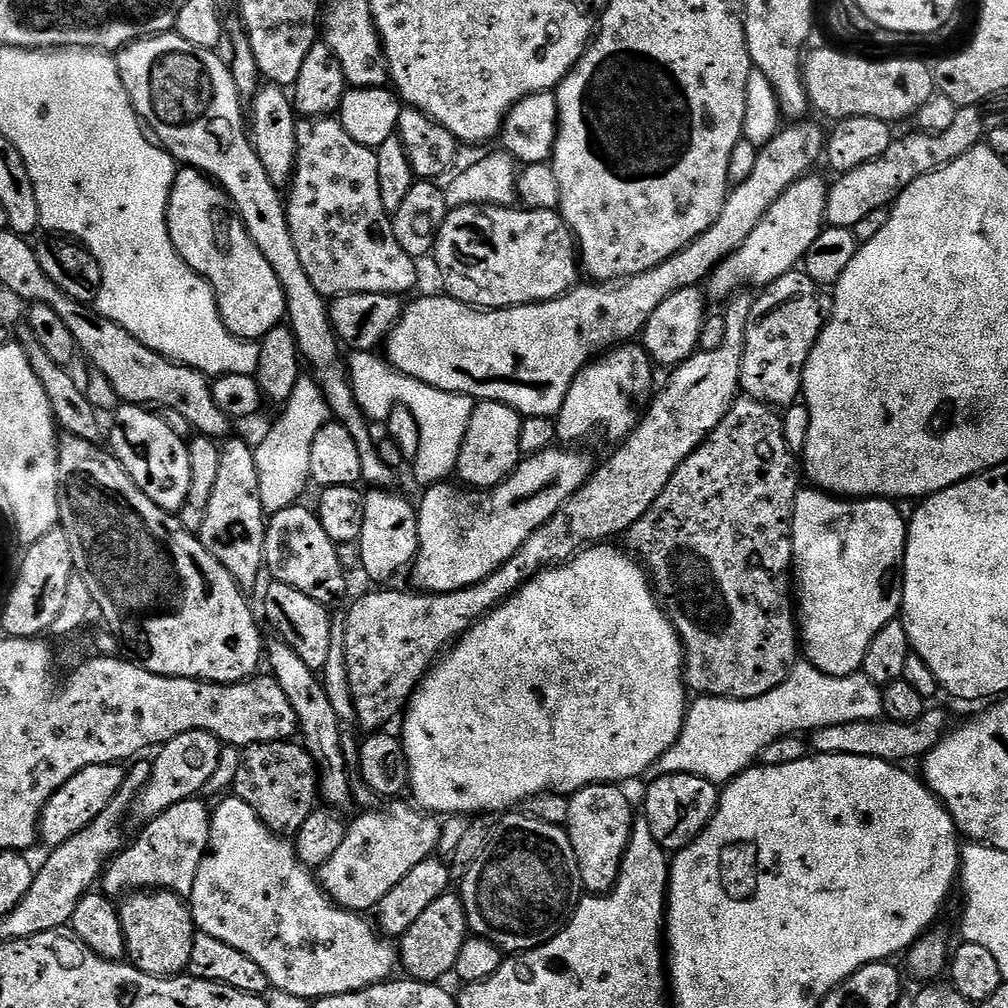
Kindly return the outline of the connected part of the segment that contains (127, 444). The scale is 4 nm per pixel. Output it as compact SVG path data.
M121 403L115 412L116 417L112 420L112 445L110 445L112 455L126 470L126 474L134 478L138 490L142 490L146 498L150 498L150 502L162 506L162 510L167 512L179 513L180 507L188 501L188 491L192 485L190 482L190 454L185 437L174 434L174 430L170 430L170 426L166 426L166 422L162 422L155 411L139 404Z

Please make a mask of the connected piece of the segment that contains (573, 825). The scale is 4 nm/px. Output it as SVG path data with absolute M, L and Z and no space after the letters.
M591 784L571 793L566 831L578 858L581 885L592 894L608 894L620 877L624 855L632 837L632 804L616 784Z

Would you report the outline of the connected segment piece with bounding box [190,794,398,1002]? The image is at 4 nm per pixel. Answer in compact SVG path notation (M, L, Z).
M235 794L228 797L229 800L224 800L217 808L211 809L212 825L210 826L208 851L204 853L202 858L202 866L198 866L198 878L194 878L190 907L192 909L192 921L196 924L197 929L210 934L210 938L218 938L218 942L226 942L226 946L234 946L234 950L242 950L242 954L246 954L246 958L252 959L262 969L262 974L266 974L268 983L273 989L277 988L278 991L285 992L288 996L297 996L300 1000L315 1002L323 1000L326 996L350 994L368 988L371 984L385 983L395 973L392 971L397 971L398 968L397 945L391 939L378 934L373 921L367 915L350 912L347 908L341 908L339 904L335 904L324 893L313 869L307 868L300 860L295 847L285 837L277 836L275 832L269 830L260 821L258 814L254 814L254 810L250 810L250 806L246 806L246 802L239 800Z

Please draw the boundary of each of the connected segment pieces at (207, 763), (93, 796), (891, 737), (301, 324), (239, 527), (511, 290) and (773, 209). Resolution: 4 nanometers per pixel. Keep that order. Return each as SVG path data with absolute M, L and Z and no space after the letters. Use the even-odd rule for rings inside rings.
M201 728L190 730L186 734L178 734L174 739L167 740L157 751L160 753L151 761L152 773L135 798L134 807L130 812L131 819L136 819L137 825L143 826L158 814L170 810L170 806L199 797L218 767L221 751L222 742L217 736Z
M119 763L95 764L86 766L86 770L78 770L70 782L66 782L46 802L46 806L40 812L39 839L49 844L49 849L56 849L64 844L72 835L78 834L86 826L90 826L98 814L102 814L107 806L120 792L125 782L125 769L120 769Z
M929 707L914 724L894 722L887 718L866 722L842 722L842 726L826 726L811 733L810 748L822 756L857 756L858 758L878 758L891 764L908 762L927 756L928 751L949 731L948 716L940 708Z
M165 34L163 36L147 36L147 38L144 40L135 40L135 42L132 44L127 44L125 48L122 48L119 52L115 53L114 59L116 62L116 69L118 70L118 74L122 78L122 86L126 90L126 94L132 103L132 109L136 111L137 116L139 116L141 121L143 121L143 123L150 129L151 135L155 137L157 141L165 140L165 142L160 142L163 142L166 145L166 150L171 154L177 165L197 168L198 171L204 173L204 175L207 176L209 180L216 181L216 183L224 189L229 201L231 201L231 203L234 205L235 211L238 213L240 221L246 226L246 230L250 234L250 238L254 238L254 242L258 246L258 250L262 250L262 254L266 254L266 262L270 262L270 266L274 266L274 274L278 274L278 282L282 282L282 290L284 291L284 297L288 303L286 320L296 338L296 345L300 351L303 363L307 365L307 367L309 364L309 366L312 367L314 371L316 371L316 373L314 373L314 379L316 383L320 385L321 392L324 393L324 401L326 401L328 404L329 413L335 417L341 426L343 426L346 430L350 430L350 438L354 438L354 446L358 446L358 458L362 458L362 474L360 475L361 481L363 481L365 485L368 483L368 486L371 486L372 488L382 488L385 490L391 489L393 487L392 483L395 482L396 476L398 476L397 469L386 466L386 462L382 462L377 437L372 437L373 425L358 406L356 396L352 392L352 381L349 377L348 370L345 361L342 359L342 356L340 360L340 348L342 349L342 344L336 333L332 331L329 305L326 303L325 297L322 297L316 293L314 286L310 282L310 278L306 278L306 270L302 270L302 262L298 262L298 250L294 246L294 238L288 230L288 214L286 211L285 201L282 199L281 189L266 174L266 170L262 166L262 162L258 158L258 154L252 148L250 132L246 127L246 108L245 105L244 108L242 105L240 105L240 103L242 103L242 97L240 95L240 91L238 91L236 88L236 83L232 77L232 69L227 63L225 63L225 61L223 64L223 62L220 61L216 55L217 53L213 51L213 49L199 48L198 46L194 46L194 42L186 42L186 38L182 38L181 36L177 36L175 34Z
M228 438L220 444L220 461L218 474L199 530L202 546L218 558L220 565L226 569L241 589L248 587L259 578L264 568L264 529L266 513L258 495L258 466L253 445L244 440Z
M496 204L464 205L449 211L448 217L442 222L442 230L436 239L434 257L436 256L436 268L440 271L440 280L444 283L443 291L461 300L463 304L470 304L473 308L517 308L523 304L540 304L543 300L556 300L566 292L571 292L577 287L576 275L581 275L582 268L578 263L578 241L568 228L568 223L559 211L550 209L527 208L525 206L509 206Z
M817 174L803 176L794 182L766 210L762 222L754 226L750 238L742 242L738 250L734 250L723 262L713 270L706 281L706 292L719 302L727 301L741 290L763 290L793 271L803 261L804 255L814 246L814 238L824 231L828 215L829 181L823 180ZM712 295L712 296L711 296Z

